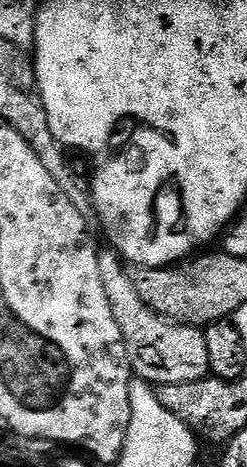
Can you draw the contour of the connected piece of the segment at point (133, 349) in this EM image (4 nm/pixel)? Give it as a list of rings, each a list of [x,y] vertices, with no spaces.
[[[102,252],[99,256],[99,275],[103,279],[103,291],[107,291],[107,300],[111,302],[115,321],[123,331],[134,374],[154,387],[171,383],[195,383],[210,376],[204,332],[192,325],[179,325],[147,307],[147,303],[139,299],[139,291],[135,291],[130,270],[123,264],[122,258],[116,252],[108,252]]]

